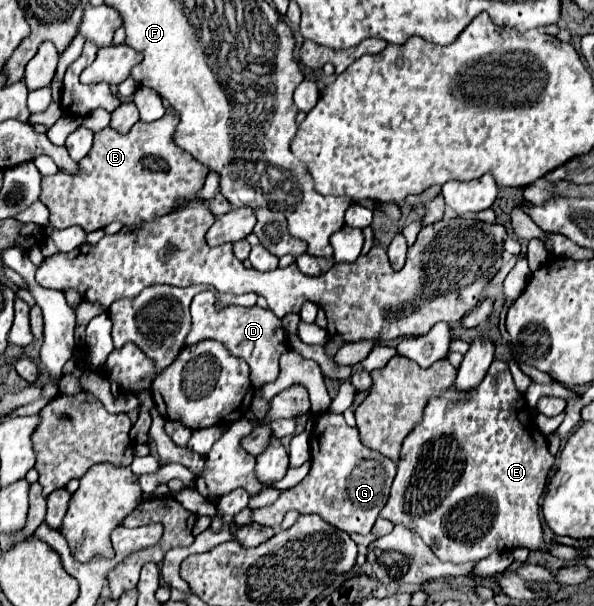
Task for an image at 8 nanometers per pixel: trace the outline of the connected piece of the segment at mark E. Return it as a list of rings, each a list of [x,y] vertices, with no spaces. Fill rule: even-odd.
[[[493,360],[481,384],[469,392],[457,392],[455,386],[429,398],[421,422],[403,440],[397,476],[381,518],[417,532],[439,560],[473,562],[491,552],[503,552],[505,546],[525,546],[537,550],[543,546],[543,528],[539,520],[539,498],[547,484],[547,474],[555,458],[547,448],[547,438],[537,430],[523,394],[515,388],[511,372],[503,360]],[[453,528],[465,528],[461,538],[453,538]]]

